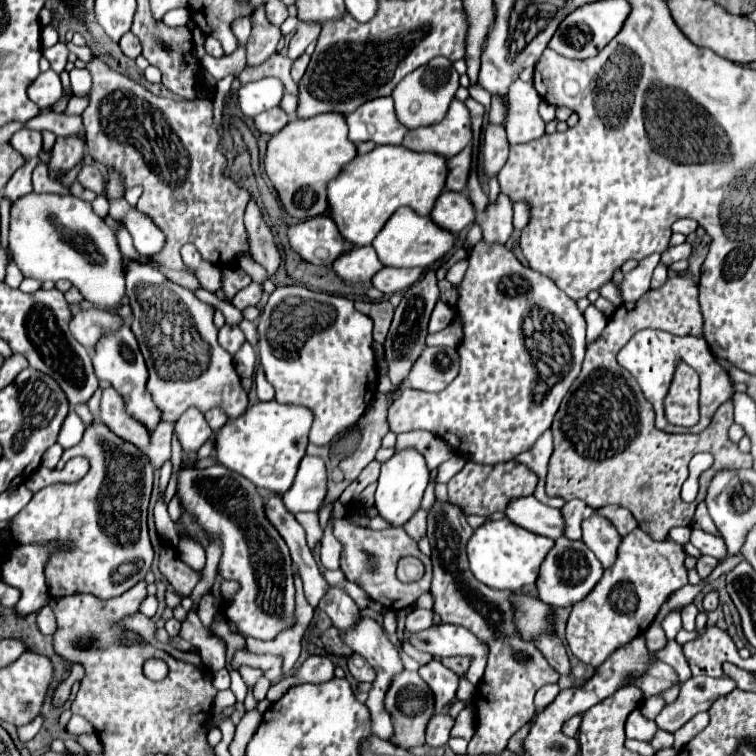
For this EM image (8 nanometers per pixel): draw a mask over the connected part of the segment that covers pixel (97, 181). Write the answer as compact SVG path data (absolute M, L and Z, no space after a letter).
M93 166L81 168L79 174L77 174L77 182L79 182L83 188L93 190L95 194L101 194L101 190L103 190L103 186L101 186L101 174L99 174L99 170L93 168Z

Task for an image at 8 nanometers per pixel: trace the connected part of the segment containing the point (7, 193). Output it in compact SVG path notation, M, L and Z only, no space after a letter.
M31 158L27 160L27 166L23 166L23 170L17 170L13 174L13 178L7 182L7 186L3 188L3 198L15 202L19 200L21 196L27 196L33 192L33 186L31 186L31 170L35 166L35 162L39 162L39 158Z

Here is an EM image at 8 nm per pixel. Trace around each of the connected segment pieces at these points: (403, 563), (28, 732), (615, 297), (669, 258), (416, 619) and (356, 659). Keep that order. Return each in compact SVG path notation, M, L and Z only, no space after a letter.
M405 556L397 564L397 574L423 574L423 562L413 556Z
M38 715L33 722L30 722L27 725L18 727L17 732L19 734L19 738L21 741L28 742L32 738L35 737L37 732L41 729L43 724L43 719L40 715Z
M609 282L609 284L605 284L601 290L601 296L605 296L607 300L611 300L615 306L619 306L621 304L621 298L619 298L619 290L617 290L617 286L613 284L613 282Z
M689 242L679 244L679 246L671 246L671 248L667 248L667 250L661 254L661 264L669 266L669 264L673 264L673 262L677 262L677 260L685 260L689 254L691 254L691 244L689 244Z
M415 608L409 616L407 616L407 630L425 630L433 624L433 610L423 610L423 608Z
M355 652L347 658L347 668L349 668L349 674L357 682L373 682L373 678L375 678L375 672L371 670L371 666L359 654L355 654Z

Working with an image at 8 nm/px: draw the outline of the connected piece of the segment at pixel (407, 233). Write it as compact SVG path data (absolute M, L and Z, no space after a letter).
M399 208L389 222L383 226L383 230L375 236L373 248L379 254L379 260L383 266L423 266L429 268L437 260L441 260L445 254L449 254L455 248L457 236L441 226L437 226L429 216L419 216L415 210Z

